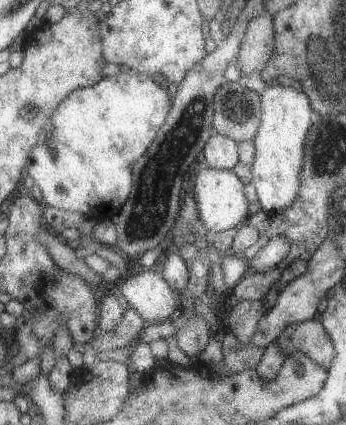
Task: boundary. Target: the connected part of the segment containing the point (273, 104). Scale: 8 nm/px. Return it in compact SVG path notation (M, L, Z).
M275 82L267 84L259 94L261 100L261 118L257 132L253 136L255 156L251 162L251 184L257 192L257 202L261 210L269 216L283 212L293 204L299 192L299 176L303 168L303 146L309 128L313 126L309 120L311 104L307 92L297 92L293 88L279 86Z

